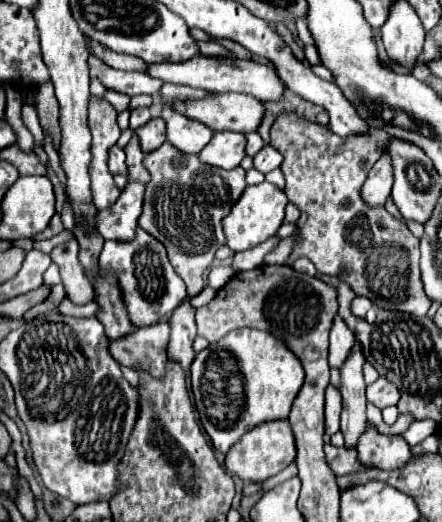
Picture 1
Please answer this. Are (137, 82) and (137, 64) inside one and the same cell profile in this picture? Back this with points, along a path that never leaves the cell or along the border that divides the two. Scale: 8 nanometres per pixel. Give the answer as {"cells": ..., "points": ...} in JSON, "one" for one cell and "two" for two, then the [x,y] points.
{"cells":"two","points":[[90,51],[94,52],[94,55],[97,55],[99,58],[102,58],[102,61],[105,61],[114,69],[147,72]]}

